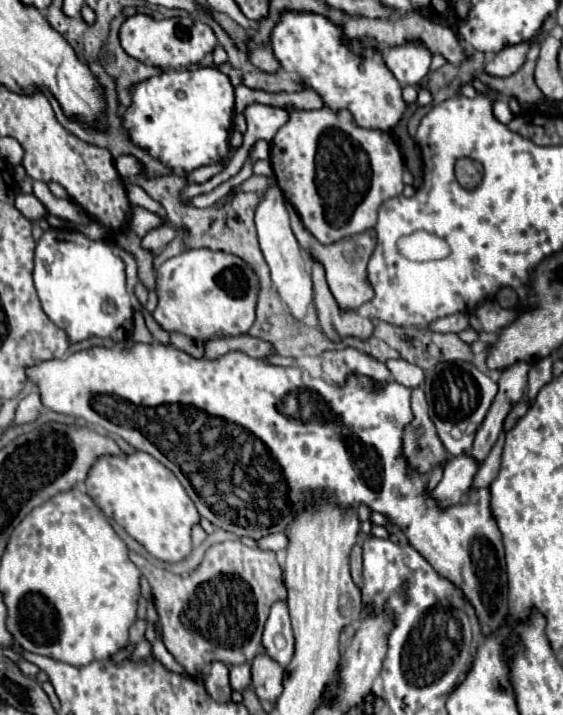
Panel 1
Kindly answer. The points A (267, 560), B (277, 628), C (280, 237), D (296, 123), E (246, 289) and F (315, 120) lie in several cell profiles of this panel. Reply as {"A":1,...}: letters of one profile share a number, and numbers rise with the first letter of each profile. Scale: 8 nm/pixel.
{"A":1,"B":2,"C":3,"D":4,"E":5,"F":4}

